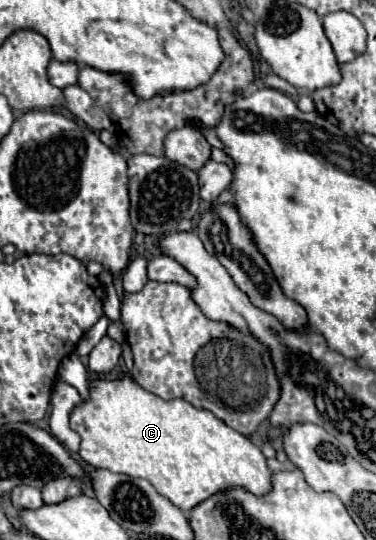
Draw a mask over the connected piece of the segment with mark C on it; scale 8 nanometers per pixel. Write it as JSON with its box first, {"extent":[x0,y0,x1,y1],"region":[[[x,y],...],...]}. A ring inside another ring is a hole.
{"extent":[69,375,271,513],"region":[[[123,375],[123,377],[97,377],[97,379],[89,381],[87,387],[89,387],[89,397],[87,397],[85,401],[81,401],[79,405],[73,407],[73,411],[71,411],[71,415],[69,415],[69,421],[71,421],[71,429],[73,429],[75,433],[79,433],[79,437],[81,437],[79,455],[81,455],[81,459],[83,459],[85,463],[89,463],[91,467],[103,467],[103,469],[109,469],[109,471],[113,471],[113,473],[125,473],[125,475],[129,475],[129,477],[147,479],[147,481],[157,489],[159,495],[167,497],[167,499],[169,499],[175,507],[179,507],[183,513],[187,513],[189,509],[193,509],[195,505],[199,505],[201,501],[205,501],[207,497],[211,497],[213,493],[223,491],[223,489],[233,487],[233,485],[245,487],[247,491],[251,491],[251,493],[255,493],[255,495],[265,495],[265,493],[269,493],[269,489],[271,489],[271,471],[267,469],[265,457],[263,457],[263,453],[259,451],[259,447],[253,445],[245,435],[241,435],[241,433],[233,431],[231,427],[227,427],[225,423],[221,423],[221,419],[217,419],[211,411],[197,409],[197,407],[193,407],[189,401],[185,401],[183,397],[165,401],[165,399],[161,399],[161,397],[157,397],[157,395],[145,391],[143,387],[139,387],[129,375]]]}

